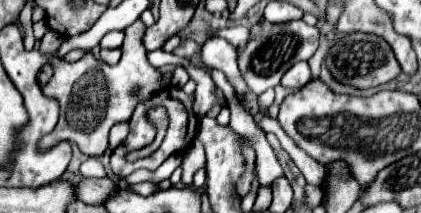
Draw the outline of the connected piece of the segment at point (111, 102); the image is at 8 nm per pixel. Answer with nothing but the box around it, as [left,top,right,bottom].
[40,19,168,157]

